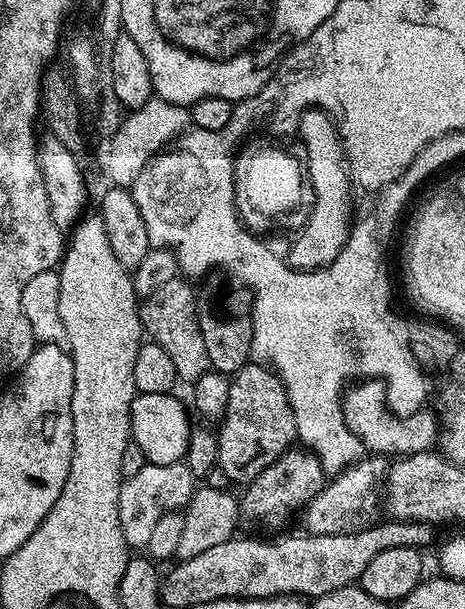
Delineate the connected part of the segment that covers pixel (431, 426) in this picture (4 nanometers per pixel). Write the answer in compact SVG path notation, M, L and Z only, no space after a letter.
M362 379L353 382L344 392L340 408L344 423L365 445L369 452L380 457L403 457L431 451L438 443L438 415L435 410L421 409L405 419L388 408L388 389L385 380Z

